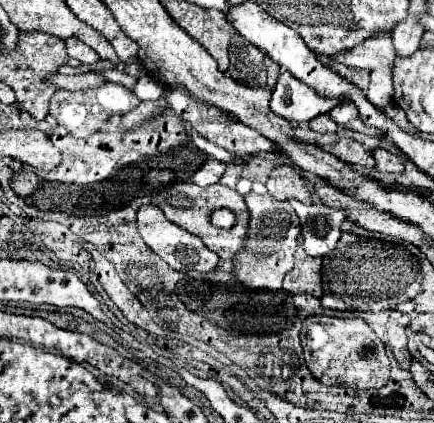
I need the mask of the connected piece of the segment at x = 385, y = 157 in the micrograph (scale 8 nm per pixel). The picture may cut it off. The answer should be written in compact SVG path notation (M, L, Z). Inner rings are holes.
M375 150L373 152L373 158L375 158L375 162L377 162L377 170L379 172L393 172L393 174L403 174L403 170L405 170L405 166L401 164L401 160L397 158L397 156L393 156L391 152L387 152L387 150Z

